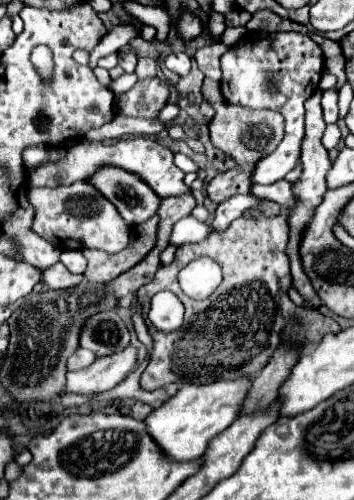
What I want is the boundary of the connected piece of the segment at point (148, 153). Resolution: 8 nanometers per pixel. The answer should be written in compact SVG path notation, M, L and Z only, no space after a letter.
M127 138L127 140L119 140L115 144L81 140L75 148L69 148L67 154L57 162L49 162L49 164L43 164L41 168L37 168L35 174L29 176L29 186L55 188L61 184L70 185L77 180L91 176L99 166L105 166L105 164L121 166L129 172L139 174L159 196L177 196L177 194L189 192L189 188L183 182L185 172L173 164L173 152L149 138Z

